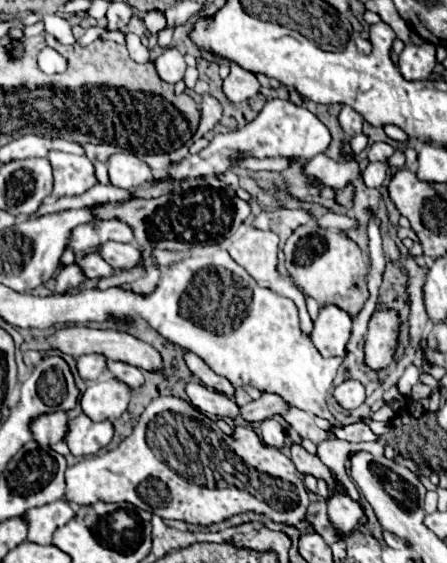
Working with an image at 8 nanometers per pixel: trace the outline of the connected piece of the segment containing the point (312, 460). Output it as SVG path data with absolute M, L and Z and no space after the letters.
M291 445L291 461L295 463L295 467L297 467L299 473L303 473L303 475L313 475L313 477L317 477L317 479L323 479L323 481L329 485L329 489L331 489L333 475L331 475L331 471L329 471L329 467L325 467L325 465L321 463L319 457L307 453L301 445Z

